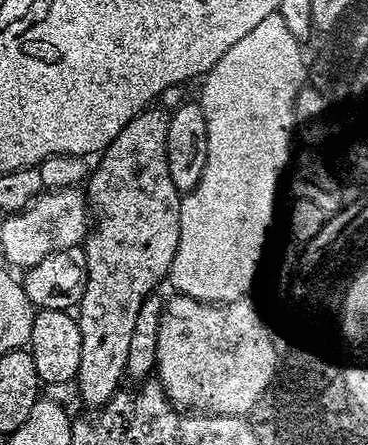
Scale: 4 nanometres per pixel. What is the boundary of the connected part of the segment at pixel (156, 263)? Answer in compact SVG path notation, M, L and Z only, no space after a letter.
M149 108L143 110L141 114L136 114L134 120L130 120L130 124L126 124L126 128L122 128L122 132L118 132L118 136L114 136L111 144L99 155L100 163L91 167L90 173L86 179L86 197L90 207L90 214L94 221L91 223L88 231L88 237L84 239L82 245L84 255L86 256L86 292L82 292L82 300L78 307L78 321L80 331L82 332L82 361L78 364L78 372L74 379L75 389L78 391L78 398L81 398L88 406L96 406L95 408L103 408L108 401L116 395L116 391L121 389L122 383L125 381L126 375L126 352L130 352L130 335L134 333L134 324L138 321L138 311L142 309L142 300L146 300L146 296L152 294L156 289L156 285L160 281L169 277L172 261L178 252L178 240L180 239L180 200L181 191L174 188L174 180L170 180L170 168L166 164L166 128L168 127L169 111L164 108Z

